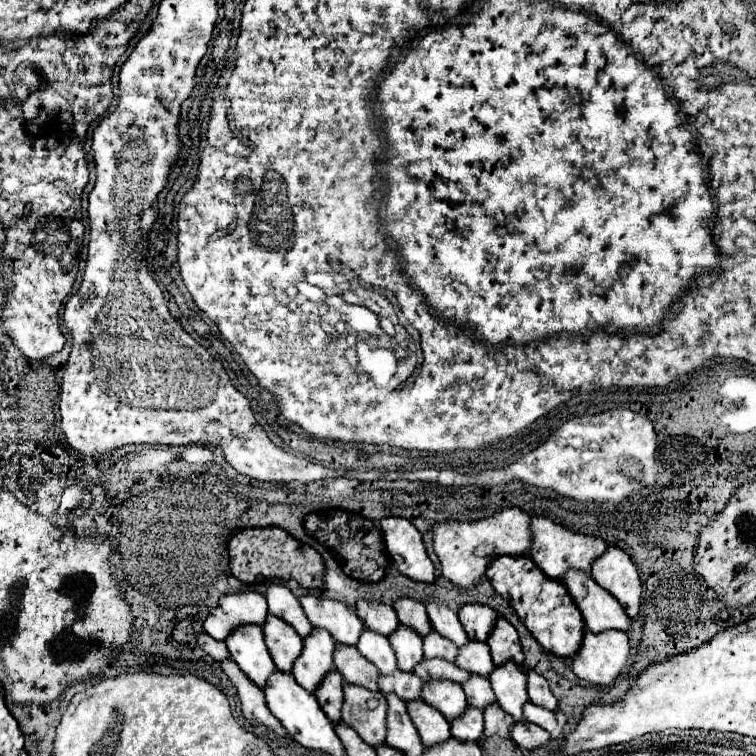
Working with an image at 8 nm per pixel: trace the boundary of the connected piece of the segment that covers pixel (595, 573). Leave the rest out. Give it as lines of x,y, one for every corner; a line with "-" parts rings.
609,545
591,565
591,577
623,605
631,619
637,617
641,605
641,581
625,551

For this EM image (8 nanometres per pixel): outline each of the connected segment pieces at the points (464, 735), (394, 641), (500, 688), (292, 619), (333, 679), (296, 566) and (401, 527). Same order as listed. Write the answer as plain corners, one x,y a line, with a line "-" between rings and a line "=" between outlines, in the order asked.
467,707
463,715
451,721
451,735
459,741
479,741
483,733
483,711
=
401,625
389,635
389,643
397,655
397,665
403,671
413,671
413,667
423,659
421,637
407,625
=
507,661
505,665
495,667
489,673
489,681
493,685
493,693
497,703
515,717
515,721
523,719
523,705
527,697
527,675
519,663
=
271,583
267,587
267,603
269,603
269,613
281,617
283,621
291,623
293,629
297,629
297,633
301,637
307,637
307,633
311,633
313,625
309,623
309,619
305,617
299,599
281,583
=
331,669
331,673
325,675
325,679
315,691
315,697
331,723
339,723
343,705
343,677
337,669
=
255,527
255,529
235,529
231,539
227,541
229,551
229,569
231,573
243,581
253,583
255,579
297,579
301,587
321,587
323,585
323,571
325,563
321,555
311,547
295,537
291,537
287,531
279,527
=
383,517
379,521
383,531
385,551
391,567
415,577
419,581
435,581
433,563
427,557
421,533
403,517

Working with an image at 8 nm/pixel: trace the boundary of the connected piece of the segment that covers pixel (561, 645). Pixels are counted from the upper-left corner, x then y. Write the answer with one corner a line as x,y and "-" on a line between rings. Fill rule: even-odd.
499,555
487,565
485,575
491,581
493,589
501,597
511,601
511,607
517,611
517,615
527,625
527,629
535,635
535,639
543,645
543,649
549,649
559,657
573,657
573,653
577,653
583,639
585,625
563,581
549,579
527,555
519,555
519,557

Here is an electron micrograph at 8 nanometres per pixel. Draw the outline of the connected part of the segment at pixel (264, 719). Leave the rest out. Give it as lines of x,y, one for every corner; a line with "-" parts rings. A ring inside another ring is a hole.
233,659
221,661
221,667
223,667
223,671
227,673
227,677
231,679
231,683
235,685
235,689
237,689
237,693
239,693
243,717
245,717
247,721
251,721
251,723
261,723
261,725
265,725
267,729
275,731
277,735
285,737
287,731
285,731
283,725
279,723
279,719
275,719
275,717
271,715
271,711
269,711
267,705
265,705
263,689
257,687
257,685
239,669
239,665
237,665

